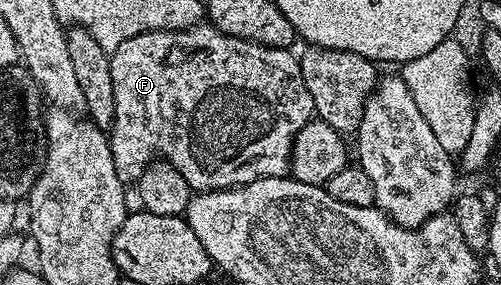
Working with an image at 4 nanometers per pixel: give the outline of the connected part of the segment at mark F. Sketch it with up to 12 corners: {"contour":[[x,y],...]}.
{"contour":[[210,22],[110,53],[113,170],[288,175],[294,51]]}

